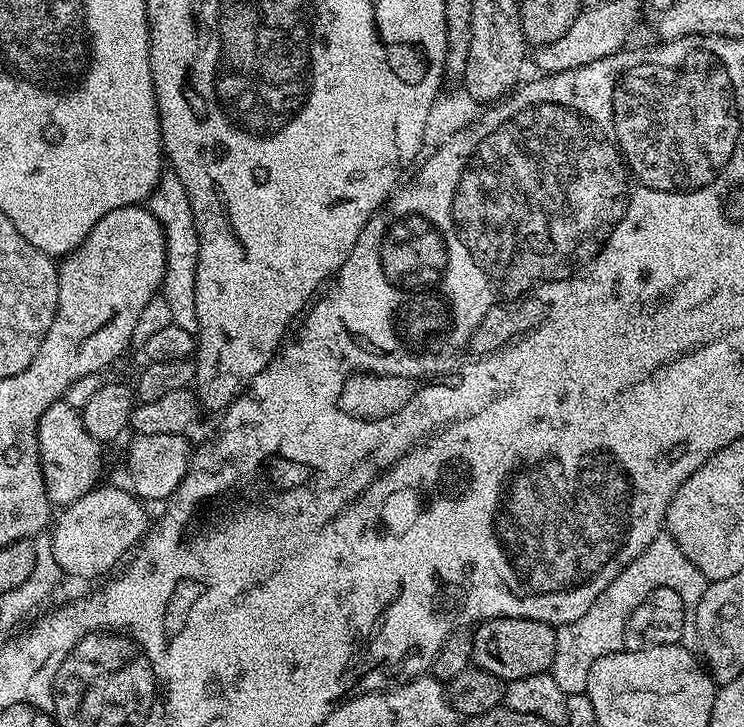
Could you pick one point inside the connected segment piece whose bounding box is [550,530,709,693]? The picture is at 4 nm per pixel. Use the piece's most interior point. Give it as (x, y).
(602, 630)

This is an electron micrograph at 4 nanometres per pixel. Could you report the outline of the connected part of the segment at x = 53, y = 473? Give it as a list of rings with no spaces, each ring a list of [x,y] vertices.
[[[65,399],[55,400],[46,410],[46,414],[40,416],[36,426],[36,437],[40,443],[40,466],[44,469],[44,485],[48,491],[48,499],[53,505],[72,504],[101,483],[100,475],[104,472],[105,445],[95,440],[86,430],[81,409],[68,404]]]

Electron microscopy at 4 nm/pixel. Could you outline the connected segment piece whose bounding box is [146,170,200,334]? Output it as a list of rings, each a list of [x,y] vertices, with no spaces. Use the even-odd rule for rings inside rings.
[[[168,170],[161,176],[158,186],[148,197],[146,206],[158,218],[164,228],[166,238],[166,270],[162,295],[166,302],[170,302],[172,323],[182,330],[193,334],[199,333],[198,306],[194,303],[196,297],[196,271],[198,270],[198,230],[194,222],[194,210],[190,206],[190,198],[186,194],[186,186],[177,178],[176,173]]]

